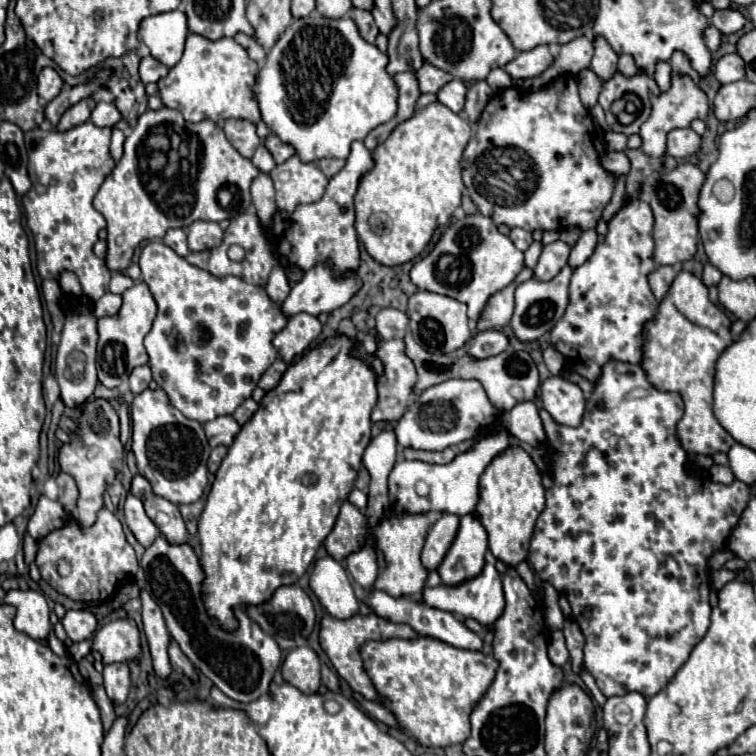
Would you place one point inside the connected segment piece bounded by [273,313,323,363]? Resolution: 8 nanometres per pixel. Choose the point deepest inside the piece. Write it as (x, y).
(301, 331)

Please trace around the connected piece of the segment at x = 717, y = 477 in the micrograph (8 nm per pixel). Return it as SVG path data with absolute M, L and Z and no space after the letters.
M713 465L709 473L711 473L711 479L713 479L713 481L723 483L723 485L729 485L731 481L735 481L731 469L729 469L729 467L723 467L723 465Z

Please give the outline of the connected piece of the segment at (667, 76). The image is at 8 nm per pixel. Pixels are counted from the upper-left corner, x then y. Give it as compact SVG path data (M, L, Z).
M659 61L659 65L655 65L655 73L653 73L657 85L661 91L667 91L671 85L671 65L667 61Z

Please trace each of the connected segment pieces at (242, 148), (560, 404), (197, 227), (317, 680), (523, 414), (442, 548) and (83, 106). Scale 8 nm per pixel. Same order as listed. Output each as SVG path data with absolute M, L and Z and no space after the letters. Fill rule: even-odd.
M227 119L223 127L229 143L247 159L253 157L255 149L261 145L261 139L255 133L255 125L243 119Z
M549 377L541 385L541 403L551 417L561 425L579 425L585 413L585 397L579 385L563 379Z
M195 221L187 227L187 237L191 251L215 249L223 241L223 227L211 221Z
M295 647L287 653L281 673L287 683L303 693L317 693L321 685L321 663L311 647Z
M531 401L515 405L509 413L503 415L503 423L505 423L507 431L521 443L543 445L547 441L539 411L537 411L535 403L531 403Z
M445 513L431 527L425 547L423 547L423 553L421 553L421 561L427 571L433 571L441 565L443 557L447 555L447 549L451 547L453 539L457 535L457 529L459 529L459 517L451 515L451 513Z
M83 99L83 101L79 101L77 105L73 105L71 109L67 109L63 113L63 117L61 117L59 125L57 125L57 131L67 131L67 129L71 129L75 125L81 125L81 123L85 123L89 119L89 115L91 115L89 101Z

